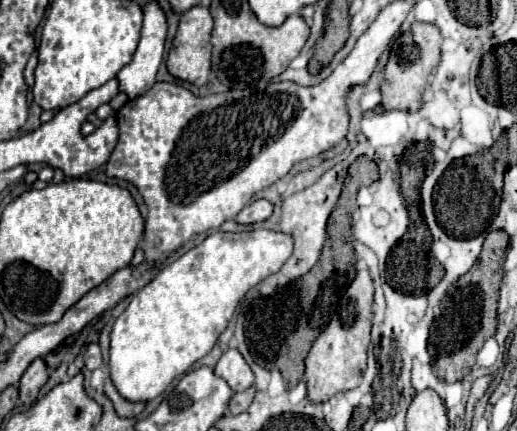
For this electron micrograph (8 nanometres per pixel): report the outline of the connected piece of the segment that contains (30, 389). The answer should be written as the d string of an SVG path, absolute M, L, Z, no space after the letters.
M37 358L23 374L21 378L21 386L19 386L19 398L23 404L31 406L37 400L37 394L41 390L41 386L47 382L49 374L47 374L47 364Z

